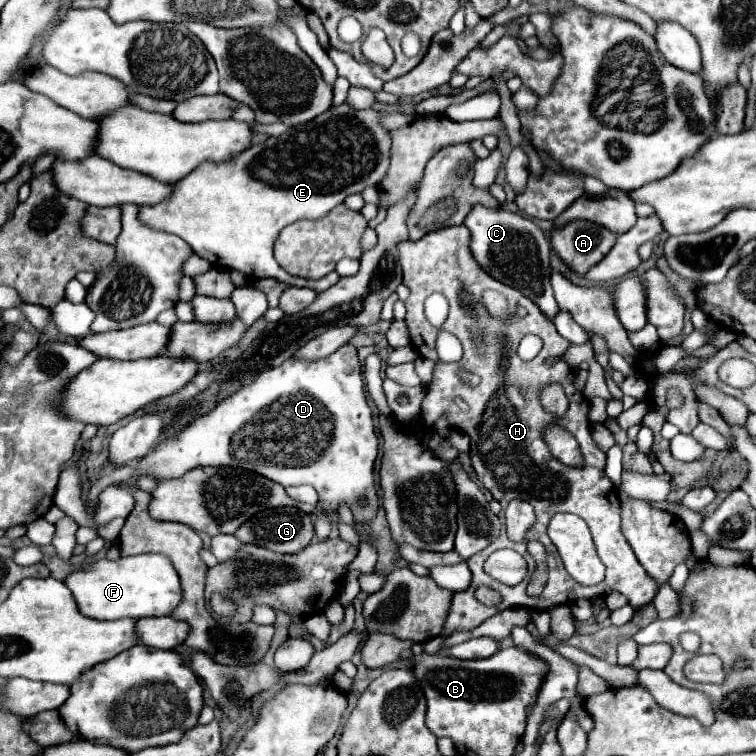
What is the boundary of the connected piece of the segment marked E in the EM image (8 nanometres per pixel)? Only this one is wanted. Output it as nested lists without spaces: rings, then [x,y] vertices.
[[[348,104],[330,108],[330,112],[314,118],[304,126],[292,128],[280,138],[268,138],[264,144],[252,146],[224,162],[202,162],[198,170],[184,176],[180,182],[172,184],[172,198],[164,198],[156,206],[140,206],[140,222],[152,226],[160,232],[170,232],[180,236],[192,246],[192,250],[226,270],[238,270],[252,280],[276,278],[288,286],[304,286],[316,292],[324,292],[338,282],[338,274],[328,274],[320,280],[306,280],[290,276],[276,264],[274,240],[280,230],[298,220],[320,220],[334,206],[342,204],[346,196],[362,192],[366,186],[376,186],[384,178],[390,162],[390,132],[378,124],[378,112],[374,110],[354,110]]]

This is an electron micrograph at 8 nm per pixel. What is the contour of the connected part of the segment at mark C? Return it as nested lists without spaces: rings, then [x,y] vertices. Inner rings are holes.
[[[474,206],[464,220],[464,226],[470,230],[470,250],[480,268],[488,274],[492,274],[496,280],[520,290],[524,296],[528,296],[532,302],[540,306],[540,310],[554,318],[558,312],[552,286],[548,282],[550,278],[550,240],[540,230],[538,224],[532,220],[508,212],[504,208],[488,210],[484,206]]]

